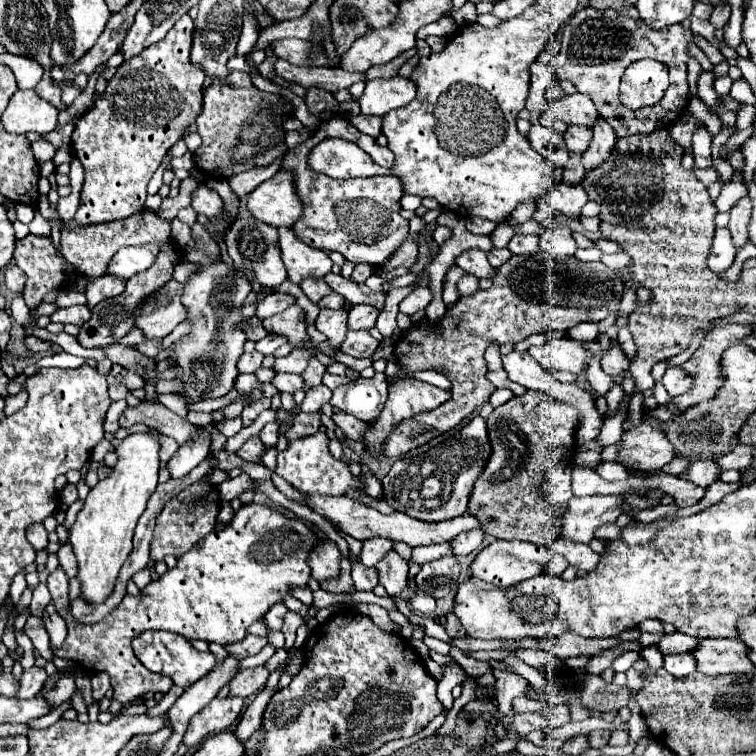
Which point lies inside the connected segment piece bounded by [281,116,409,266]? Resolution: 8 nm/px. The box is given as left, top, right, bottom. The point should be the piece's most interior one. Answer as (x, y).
(360, 218)

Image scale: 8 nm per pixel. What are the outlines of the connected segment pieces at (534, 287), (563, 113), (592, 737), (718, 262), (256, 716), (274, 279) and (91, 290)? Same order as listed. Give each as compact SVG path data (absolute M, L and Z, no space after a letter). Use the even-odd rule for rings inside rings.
M539 250L539 252L535 252L535 254L529 254L529 256L513 256L513 258L509 258L503 266L495 268L495 274L493 274L491 280L493 280L493 286L491 286L489 290L477 290L477 292L471 294L471 296L459 296L459 300L457 300L453 306L447 308L447 312L443 314L443 318L439 318L439 320L435 320L435 322L431 322L429 318L419 320L417 324L413 324L413 328L405 330L405 334L399 336L399 340L397 340L397 344L395 344L395 358L397 358L397 364L399 364L399 374L397 374L397 376L387 376L387 382L389 382L389 384L395 384L395 382L399 382L399 380L411 378L411 372L417 372L417 370L437 370L437 372L441 372L445 378L451 380L451 390L449 390L449 392L451 392L451 398L449 398L447 402L443 402L441 406L437 406L435 410L419 412L419 414L415 414L413 418L407 418L407 420L399 422L397 426L393 426L391 434L389 434L389 436L385 438L385 442L381 444L381 454L383 454L383 456L387 456L387 458L397 458L397 456L403 456L403 454L407 454L407 452L411 452L411 450L415 450L415 448L427 444L429 440L433 440L433 438L445 434L447 430L455 428L459 422L463 422L463 420L465 420L467 416L471 416L475 410L479 410L485 402L489 402L489 398L491 398L495 386L485 378L485 374L487 374L485 350L487 350L491 344L497 344L497 346L503 346L503 344L517 344L517 342L525 340L525 338L531 336L531 334L551 332L551 330L563 330L563 332L567 332L569 328L573 328L573 326L577 326L577 324L581 324L581 322L601 322L601 320L607 318L611 312L617 312L617 310L619 310L619 304L621 304L621 298L623 298L623 290L625 290L625 286L623 286L623 282L619 280L619 276L617 276L617 280L615 280L615 272L613 272L611 268L607 268L605 264L601 264L601 262L589 262L589 266L585 264L585 276L583 276L583 272L581 272L581 274L575 274L575 266L573 266L571 262L567 262L567 260L553 260L553 258L551 258L549 254L545 254L543 250Z
M571 94L563 96L555 102L547 102L547 108L543 110L541 118L557 118L563 120L565 124L583 124L583 126L593 126L597 118L597 108L593 100L587 94Z
M595 730L595 732L589 734L589 744L593 748L603 748L603 746L607 746L611 734L613 734L611 730Z
M717 228L711 252L707 256L707 266L713 272L723 272L735 260L735 246L731 242L731 234L727 228Z
M269 690L259 692L259 694L253 698L253 702L247 706L247 710L243 712L241 722L239 722L237 730L235 730L235 734L237 734L237 738L239 738L241 742L247 742L247 738L261 726L261 722L263 722L263 712L265 712L265 708L267 708L269 698L271 698L271 692L269 692Z
M241 212L235 222L231 224L231 228L225 232L225 244L227 244L227 252L235 264L237 270L251 270L255 276L255 282L259 282L265 288L279 288L285 280L285 266L281 260L281 250L279 250L279 236L277 236L277 228L263 224L259 220L255 220L253 216Z
M99 276L99 278L87 278L85 284L85 296L87 296L87 306L93 308L97 302L103 298L111 298L121 294L125 288L125 282L113 278L113 276Z

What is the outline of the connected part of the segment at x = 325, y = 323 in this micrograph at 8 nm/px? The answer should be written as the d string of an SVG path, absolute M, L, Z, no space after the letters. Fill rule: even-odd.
M323 308L315 320L315 328L319 332L323 332L329 342L333 346L339 346L343 340L345 340L345 334L349 330L349 324L347 324L347 310L345 308L337 308L337 310L329 310L329 308Z

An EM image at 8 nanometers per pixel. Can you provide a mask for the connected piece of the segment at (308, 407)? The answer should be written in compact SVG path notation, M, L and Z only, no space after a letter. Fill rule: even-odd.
M325 384L315 386L305 394L299 410L301 412L321 412L321 408L331 400L331 396L333 396L333 392Z

